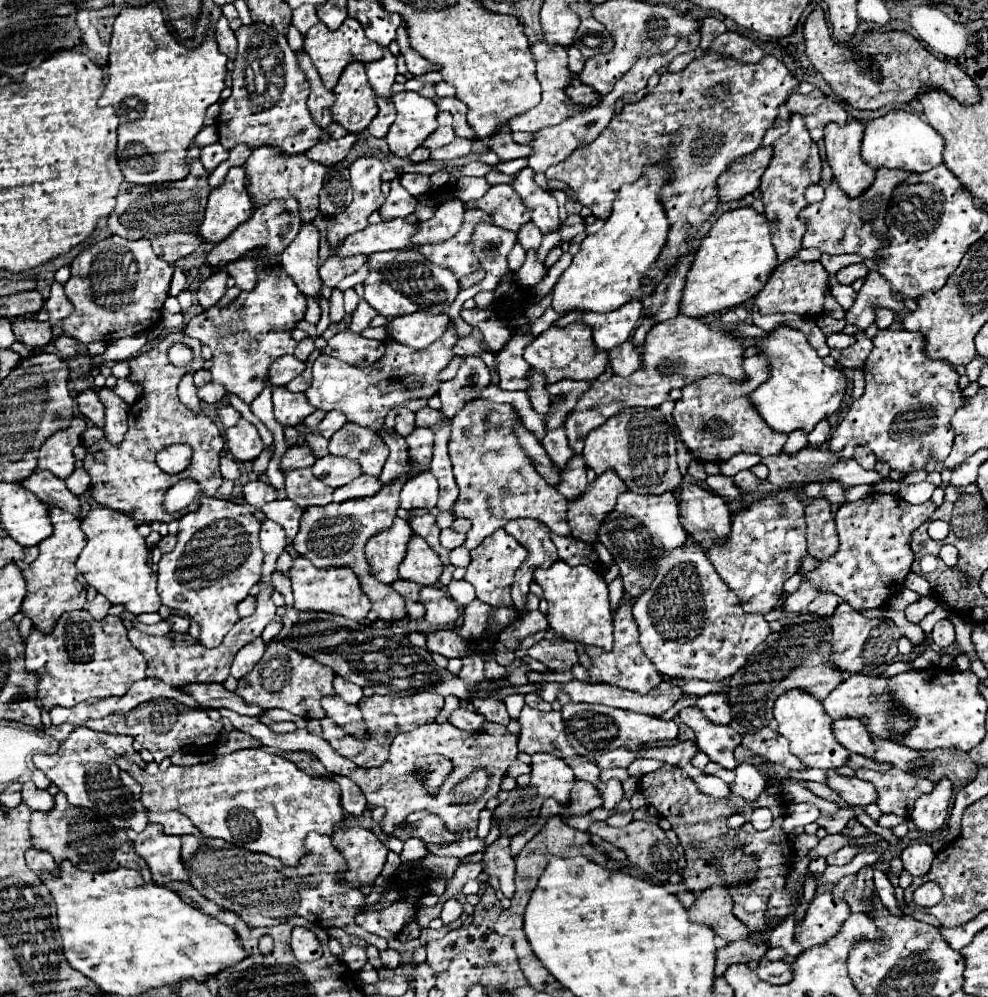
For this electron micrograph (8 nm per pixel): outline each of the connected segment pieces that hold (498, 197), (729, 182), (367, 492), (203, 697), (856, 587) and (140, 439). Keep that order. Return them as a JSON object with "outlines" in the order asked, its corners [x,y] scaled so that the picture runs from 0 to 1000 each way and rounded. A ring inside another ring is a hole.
{"outlines":[[[[500,185],[488,199],[470,203],[470,207],[486,207],[502,227],[518,233],[524,233],[524,229],[536,221],[534,211],[514,185]]],[[[769,146],[757,158],[749,158],[743,162],[729,179],[727,179],[727,197],[731,203],[753,199],[769,187],[769,177],[773,175],[777,162],[781,158],[781,146]]],[[[366,475],[364,479],[358,479],[356,483],[352,483],[350,487],[344,487],[338,491],[336,495],[336,504],[348,504],[354,499],[370,499],[370,497],[379,497],[385,491],[385,481],[377,479],[372,475]]],[[[190,686],[182,690],[186,696],[192,696],[204,710],[233,710],[241,716],[263,718],[265,710],[251,708],[247,702],[235,694],[231,694],[225,686]]],[[[889,493],[883,495],[881,502],[877,497],[864,506],[852,506],[846,514],[846,530],[850,538],[850,550],[846,558],[830,564],[826,572],[814,576],[810,590],[796,598],[794,612],[804,616],[814,614],[818,606],[832,594],[844,594],[868,612],[895,608],[901,598],[913,592],[915,580],[925,564],[925,554],[921,550],[923,534],[935,526],[945,512],[947,508],[943,504],[925,508],[909,497],[895,497]]],[[[176,331],[172,335],[168,335],[154,351],[140,355],[138,359],[130,361],[130,367],[134,371],[134,381],[142,383],[146,393],[142,397],[140,403],[136,403],[130,409],[130,435],[126,437],[126,443],[121,447],[113,447],[107,439],[101,439],[97,445],[93,445],[87,453],[85,459],[85,471],[91,475],[93,485],[91,485],[91,495],[93,499],[103,506],[109,508],[113,512],[121,512],[130,518],[134,518],[140,524],[172,524],[174,520],[184,518],[182,516],[168,516],[164,510],[164,497],[168,493],[168,489],[172,489],[174,485],[178,485],[184,479],[196,479],[204,485],[204,491],[209,497],[217,497],[221,487],[225,485],[225,475],[221,469],[221,461],[223,461],[223,453],[227,449],[227,439],[223,435],[223,431],[219,429],[219,425],[206,414],[194,415],[182,401],[178,395],[180,383],[184,381],[184,377],[190,371],[200,371],[206,365],[206,359],[202,355],[204,345],[198,343],[196,339],[188,337],[186,331]],[[176,343],[184,343],[188,347],[194,349],[196,353],[196,363],[192,365],[192,369],[180,369],[174,367],[170,361],[170,349]],[[174,445],[190,445],[194,449],[194,463],[192,467],[182,473],[182,475],[168,475],[160,469],[156,457],[174,447]],[[103,451],[107,455],[105,463],[95,463],[93,461],[93,453]]]]}

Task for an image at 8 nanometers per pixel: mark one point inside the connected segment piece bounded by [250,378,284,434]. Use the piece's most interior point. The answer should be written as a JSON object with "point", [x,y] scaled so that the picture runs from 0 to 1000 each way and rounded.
{"point":[265,407]}

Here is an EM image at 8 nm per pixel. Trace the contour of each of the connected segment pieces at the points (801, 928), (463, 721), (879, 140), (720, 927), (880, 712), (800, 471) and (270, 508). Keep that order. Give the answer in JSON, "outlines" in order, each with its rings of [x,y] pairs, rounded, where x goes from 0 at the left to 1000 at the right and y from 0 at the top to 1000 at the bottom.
{"outlines":[[[[832,895],[820,905],[814,921],[806,925],[804,945],[812,951],[832,947],[844,937],[848,937],[852,925],[858,919],[860,919],[860,911],[856,903],[844,901],[840,895]]],[[[466,710],[453,720],[453,724],[460,728],[466,728],[466,732],[472,732],[472,734],[486,734],[492,720],[486,720],[486,716],[476,714],[472,710]]],[[[905,108],[899,114],[877,122],[874,126],[872,158],[885,171],[895,166],[895,169],[911,169],[933,175],[953,164],[953,152],[955,152],[955,140],[951,138],[951,134],[925,112]]],[[[723,889],[723,891],[717,891],[717,893],[709,895],[704,905],[696,911],[696,921],[698,921],[698,925],[706,925],[706,927],[719,929],[735,945],[751,943],[751,941],[757,941],[757,937],[759,937],[757,931],[741,917],[741,901],[739,901],[739,897],[737,897],[737,893],[733,889]]],[[[862,676],[856,680],[850,688],[846,688],[838,700],[832,704],[836,716],[840,720],[852,720],[852,718],[879,718],[881,720],[881,732],[891,738],[891,740],[901,740],[903,732],[917,734],[919,730],[925,728],[925,722],[915,714],[913,708],[907,708],[903,700],[899,698],[899,688],[897,680],[885,680],[885,678],[874,678],[874,676]]],[[[814,449],[806,455],[783,455],[783,457],[773,457],[771,465],[777,467],[781,481],[798,481],[798,487],[802,487],[802,483],[832,483],[832,481],[840,481],[846,479],[854,485],[893,485],[899,479],[895,479],[891,473],[887,471],[874,471],[866,461],[856,461],[852,459],[848,453],[832,453],[828,449]]],[[[287,499],[287,502],[275,502],[275,504],[271,504],[271,508],[265,508],[265,514],[273,522],[281,524],[283,528],[287,528],[289,542],[296,544],[296,540],[302,534],[302,524],[304,524],[304,518],[306,518],[304,508],[300,508],[294,499]]]]}

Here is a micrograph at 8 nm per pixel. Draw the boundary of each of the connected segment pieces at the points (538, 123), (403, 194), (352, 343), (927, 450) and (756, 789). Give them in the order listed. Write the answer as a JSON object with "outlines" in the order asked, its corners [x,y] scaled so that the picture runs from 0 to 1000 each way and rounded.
{"outlines":[[[[551,38],[540,42],[540,44],[536,44],[536,50],[538,50],[540,62],[543,62],[543,78],[545,78],[545,82],[549,86],[549,102],[543,108],[518,118],[516,120],[516,130],[518,132],[526,132],[526,130],[528,132],[545,132],[549,128],[563,126],[571,118],[581,114],[581,110],[583,110],[583,104],[571,92],[571,88],[575,86],[577,76],[579,76],[579,72],[575,70],[575,54],[573,54],[573,50],[569,46],[557,46]]],[[[403,181],[397,183],[397,191],[391,199],[391,203],[387,205],[385,209],[385,215],[387,215],[387,221],[397,221],[397,219],[411,219],[413,215],[419,213],[423,205],[423,199],[413,195]]],[[[354,333],[354,339],[338,337],[332,341],[330,349],[324,351],[326,355],[340,357],[346,363],[356,367],[374,367],[389,355],[389,345],[383,341],[372,341],[366,335]]],[[[889,331],[889,335],[883,339],[885,349],[874,365],[874,377],[877,377],[877,389],[874,395],[862,403],[850,425],[846,427],[842,439],[838,441],[838,449],[852,451],[860,441],[872,439],[870,445],[881,449],[889,461],[895,461],[901,465],[901,469],[909,473],[925,473],[933,471],[939,461],[945,461],[943,455],[943,433],[951,427],[957,427],[964,419],[964,415],[976,405],[974,391],[970,389],[972,375],[966,371],[964,365],[955,361],[943,361],[937,355],[937,341],[931,333],[921,331]]],[[[763,768],[759,770],[745,770],[745,782],[741,784],[739,792],[743,796],[749,796],[755,802],[763,802],[769,798],[769,794],[775,790],[775,782]]]]}

